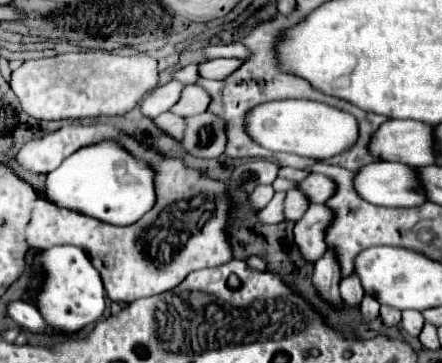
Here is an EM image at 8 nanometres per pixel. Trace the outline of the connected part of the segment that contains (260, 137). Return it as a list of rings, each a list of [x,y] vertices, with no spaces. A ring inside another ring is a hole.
[[[285,99],[263,103],[251,109],[247,117],[247,133],[269,151],[285,151],[313,159],[331,159],[343,151],[349,151],[355,145],[359,137],[359,125],[351,113],[331,107],[327,103]]]

